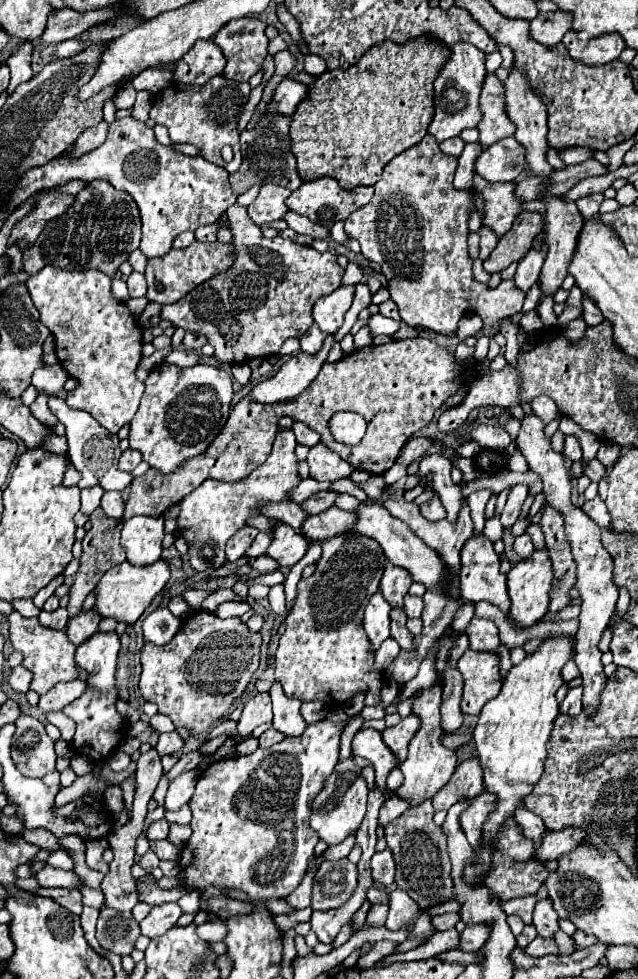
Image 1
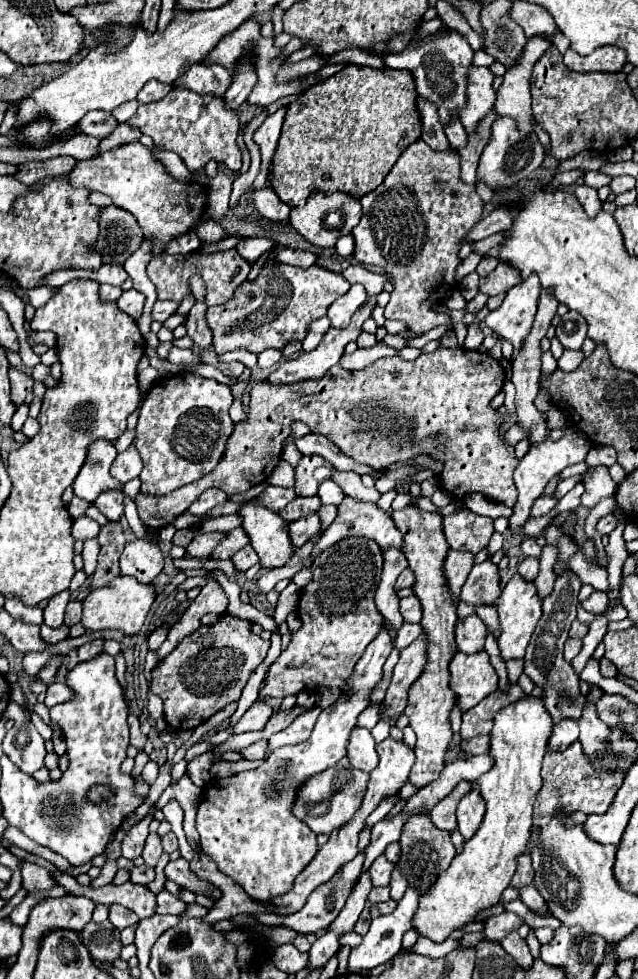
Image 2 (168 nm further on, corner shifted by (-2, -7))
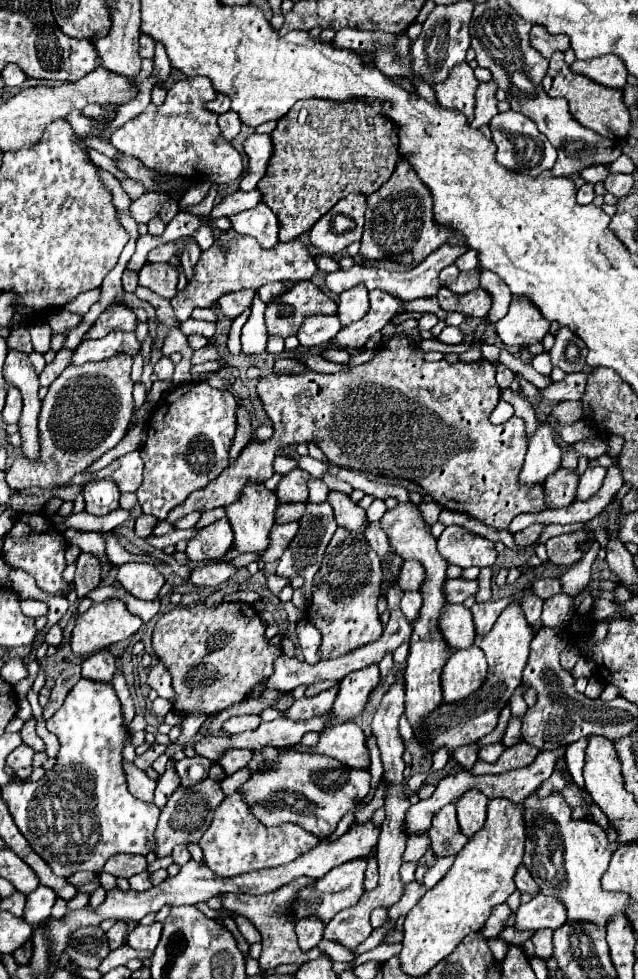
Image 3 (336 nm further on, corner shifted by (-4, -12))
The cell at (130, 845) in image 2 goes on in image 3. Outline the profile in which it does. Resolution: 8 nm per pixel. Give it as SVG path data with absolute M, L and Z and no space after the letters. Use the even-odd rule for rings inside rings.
M117 854L109 858L105 864L105 872L127 880L145 870L147 870L147 860L143 856L133 856L133 854Z

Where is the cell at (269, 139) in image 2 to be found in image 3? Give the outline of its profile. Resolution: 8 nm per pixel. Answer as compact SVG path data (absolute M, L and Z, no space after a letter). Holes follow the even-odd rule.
M251 134L245 142L243 142L243 150L249 158L249 166L247 172L239 184L239 190L253 190L257 186L257 182L263 178L269 158L273 154L273 142L269 134Z

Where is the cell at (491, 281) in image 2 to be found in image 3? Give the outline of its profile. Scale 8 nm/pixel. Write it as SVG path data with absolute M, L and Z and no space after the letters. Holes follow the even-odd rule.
M443 286L437 294L437 300L443 310L461 312L471 318L483 318L487 314L487 310L491 308L491 296L485 290L475 290L471 294L457 296L457 294L451 294L451 290L447 290Z

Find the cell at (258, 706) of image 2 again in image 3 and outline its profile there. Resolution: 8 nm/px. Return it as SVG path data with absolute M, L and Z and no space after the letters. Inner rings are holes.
M233 716L231 720L227 720L223 724L223 730L231 736L231 734L241 734L247 730L255 730L261 724L259 716Z

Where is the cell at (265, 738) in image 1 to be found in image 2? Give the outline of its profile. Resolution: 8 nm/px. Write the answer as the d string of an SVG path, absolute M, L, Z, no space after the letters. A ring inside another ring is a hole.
M257 741L257 743L249 745L247 749L241 751L241 755L245 759L265 759L265 755L267 755L267 741Z

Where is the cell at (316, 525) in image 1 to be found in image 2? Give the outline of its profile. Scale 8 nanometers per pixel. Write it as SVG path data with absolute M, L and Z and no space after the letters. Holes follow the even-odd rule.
M317 513L289 523L289 537L293 547L303 547L309 539L317 537L319 533L321 533L321 519Z

